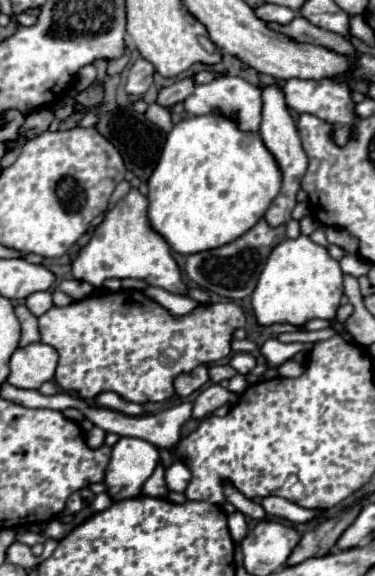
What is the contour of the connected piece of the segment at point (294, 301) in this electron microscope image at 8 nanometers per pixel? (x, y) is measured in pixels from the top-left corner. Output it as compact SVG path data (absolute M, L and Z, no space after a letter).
M300 234L296 240L286 238L270 252L252 294L252 310L258 324L264 326L276 322L290 322L294 326L302 326L308 320L324 318L330 320L332 328L338 330L346 340L352 340L352 336L344 330L344 324L336 320L336 310L340 306L342 294L344 286L340 264L328 254L324 246L312 242L310 236Z

